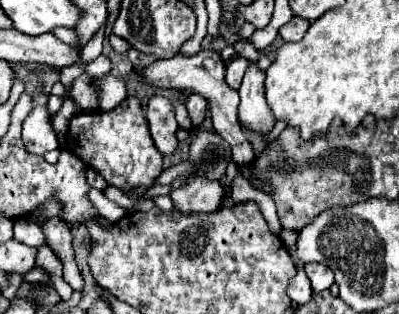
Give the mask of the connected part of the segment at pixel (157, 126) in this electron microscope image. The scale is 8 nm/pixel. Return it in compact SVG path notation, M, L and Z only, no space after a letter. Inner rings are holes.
M152 96L146 104L146 120L156 148L162 154L172 154L178 144L174 136L178 130L178 124L176 124L170 100L164 96Z

